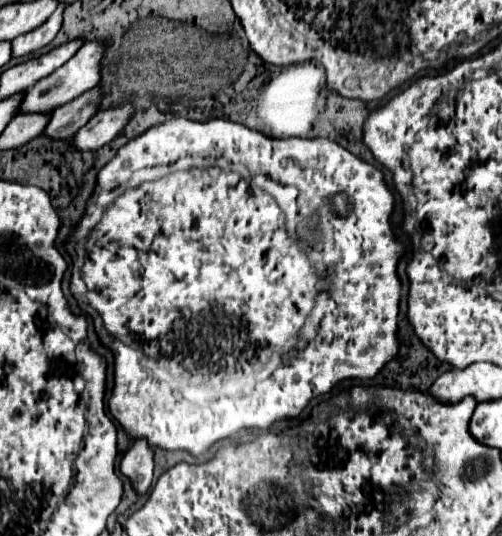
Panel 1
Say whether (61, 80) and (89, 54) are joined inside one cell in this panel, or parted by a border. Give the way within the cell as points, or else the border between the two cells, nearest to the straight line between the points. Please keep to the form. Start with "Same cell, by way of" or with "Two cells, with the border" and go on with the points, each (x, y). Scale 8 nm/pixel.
Same cell, by way of (81, 72)

